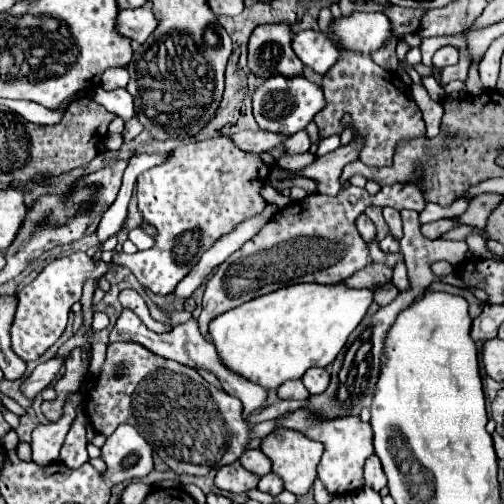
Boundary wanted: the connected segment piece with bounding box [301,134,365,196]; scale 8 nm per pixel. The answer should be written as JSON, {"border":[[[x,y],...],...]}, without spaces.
{"border":[[[357,134],[349,144],[339,146],[337,150],[325,156],[319,156],[311,166],[303,168],[301,174],[311,176],[313,180],[319,182],[319,194],[337,196],[341,190],[341,184],[339,184],[341,168],[353,160],[359,160],[359,152],[363,150],[363,144],[365,144],[365,136]]]}

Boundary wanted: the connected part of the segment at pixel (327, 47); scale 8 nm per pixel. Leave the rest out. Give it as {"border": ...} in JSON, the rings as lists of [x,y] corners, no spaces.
{"border":[[[303,30],[293,36],[293,52],[311,70],[325,74],[339,58],[339,50],[321,30]]]}

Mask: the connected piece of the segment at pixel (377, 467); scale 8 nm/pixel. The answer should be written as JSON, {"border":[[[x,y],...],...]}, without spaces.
{"border":[[[373,454],[373,456],[369,456],[367,462],[365,462],[365,486],[371,486],[373,490],[379,492],[385,484],[387,484],[387,478],[385,478],[381,460]]]}

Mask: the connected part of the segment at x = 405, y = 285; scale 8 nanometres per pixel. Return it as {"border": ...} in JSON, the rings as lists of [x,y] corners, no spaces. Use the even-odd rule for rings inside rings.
{"border":[[[398,262],[393,268],[393,276],[391,282],[399,291],[405,291],[409,288],[410,282],[407,275],[407,268],[403,262]]]}

